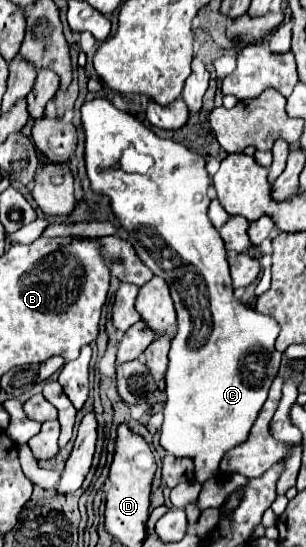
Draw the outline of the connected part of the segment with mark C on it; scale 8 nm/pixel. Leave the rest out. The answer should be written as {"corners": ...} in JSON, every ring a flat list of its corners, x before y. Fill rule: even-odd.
{"corners":[[93,98,81,106,81,126,85,132,85,170,91,190,109,198,111,212,119,226,127,230,129,242,133,244,139,260,169,284,179,330,171,340,169,350,169,368,165,374,167,402,159,442,173,456,193,458,195,480,201,484,217,474,219,460,229,448,247,440,257,412,267,398,267,390,281,366,281,352,275,352,273,348,279,326,273,318,257,314,253,308,247,308,233,298,225,246,207,218,207,206,211,200,207,196,209,174,205,170,205,160,189,152,179,142,157,138,133,114,117,110,105,98],[123,148,127,149,119,162,113,154,121,154],[103,160,113,160,113,164,103,166]]}

